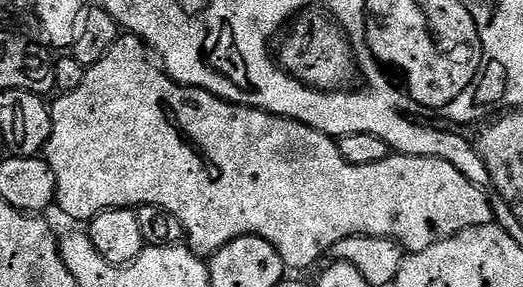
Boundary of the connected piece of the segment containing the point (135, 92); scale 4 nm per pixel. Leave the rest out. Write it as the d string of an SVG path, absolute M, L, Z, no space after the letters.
M121 35L84 72L81 79L81 87L77 91L59 93L56 101L50 102L51 122L53 131L45 150L45 160L47 166L53 171L55 176L55 205L67 217L72 217L75 221L90 223L97 215L101 215L106 209L135 209L141 205L156 205L165 207L169 215L177 215L185 234L186 244L191 252L197 256L209 259L225 243L233 239L242 237L260 237L265 239L281 255L284 266L291 269L307 269L310 265L318 266L320 262L330 254L331 248L341 239L350 237L380 237L396 241L407 253L425 251L425 247L433 247L433 243L441 243L469 227L481 227L490 225L495 221L495 213L491 210L491 204L487 196L453 163L445 163L445 159L436 157L405 157L402 155L392 155L381 163L373 163L369 167L357 167L345 159L339 150L339 142L336 138L327 137L321 131L309 127L300 121L294 121L288 117L278 117L272 113L265 112L264 109L254 109L248 105L235 105L231 101L221 99L204 89L194 89L188 85L178 85L156 62L153 54L147 48L147 44L139 37Z

